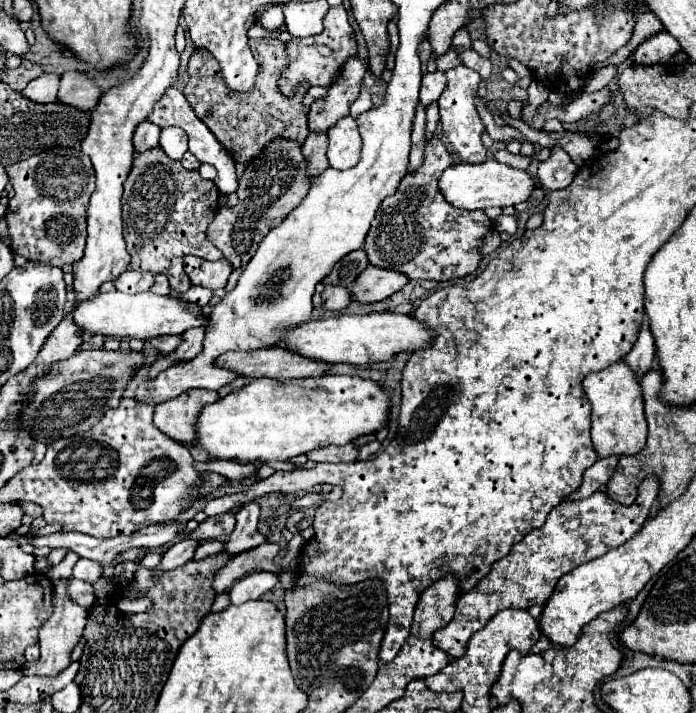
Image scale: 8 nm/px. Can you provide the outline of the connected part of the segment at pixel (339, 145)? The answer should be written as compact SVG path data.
M353 117L339 119L329 129L329 147L327 159L335 169L349 169L359 161L361 153L361 135L357 131L357 123Z

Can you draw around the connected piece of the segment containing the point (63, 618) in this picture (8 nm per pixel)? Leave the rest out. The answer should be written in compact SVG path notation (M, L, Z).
M57 579L55 591L53 591L53 613L51 617L41 625L39 629L39 647L41 647L41 659L33 663L25 663L23 673L25 675L57 675L65 667L69 667L69 657L73 647L79 643L83 627L87 623L87 609L77 605L67 595L67 585L71 579Z

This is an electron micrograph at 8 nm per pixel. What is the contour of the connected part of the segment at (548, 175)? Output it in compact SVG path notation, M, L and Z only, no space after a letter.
M553 145L551 157L539 163L539 171L537 171L539 187L547 193L553 189L565 189L573 181L575 173L577 173L577 165L571 161L567 151L561 145Z

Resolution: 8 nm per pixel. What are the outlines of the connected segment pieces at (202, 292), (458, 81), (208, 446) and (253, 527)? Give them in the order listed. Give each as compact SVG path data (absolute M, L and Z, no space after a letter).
M193 285L193 287L191 287L189 291L185 291L185 293L177 293L177 291L171 289L169 295L171 295L171 297L179 297L179 299L183 299L183 301L191 301L191 303L195 303L195 305L207 305L207 303L211 301L211 297L213 297L213 291L211 291L211 289L205 289L205 287Z
M457 65L445 71L447 77L447 85L445 91L441 93L437 105L439 105L439 113L441 113L441 129L445 139L449 141L451 151L457 155L457 159L461 163L483 163L487 159L487 149L481 143L481 135L485 133L485 125L477 113L477 105L475 105L475 97L477 97L477 89L481 85L479 73Z
M323 375L305 379L255 379L231 391L227 397L205 405L195 419L195 441L189 447L205 451L211 461L287 461L327 445L345 445L361 435L379 431L389 417L387 393L375 381L345 375Z
M249 501L245 503L239 511L237 511L237 525L235 531L229 535L227 543L225 543L225 551L239 555L243 551L249 551L261 543L265 543L266 539L257 533L257 521L259 521L259 501Z

